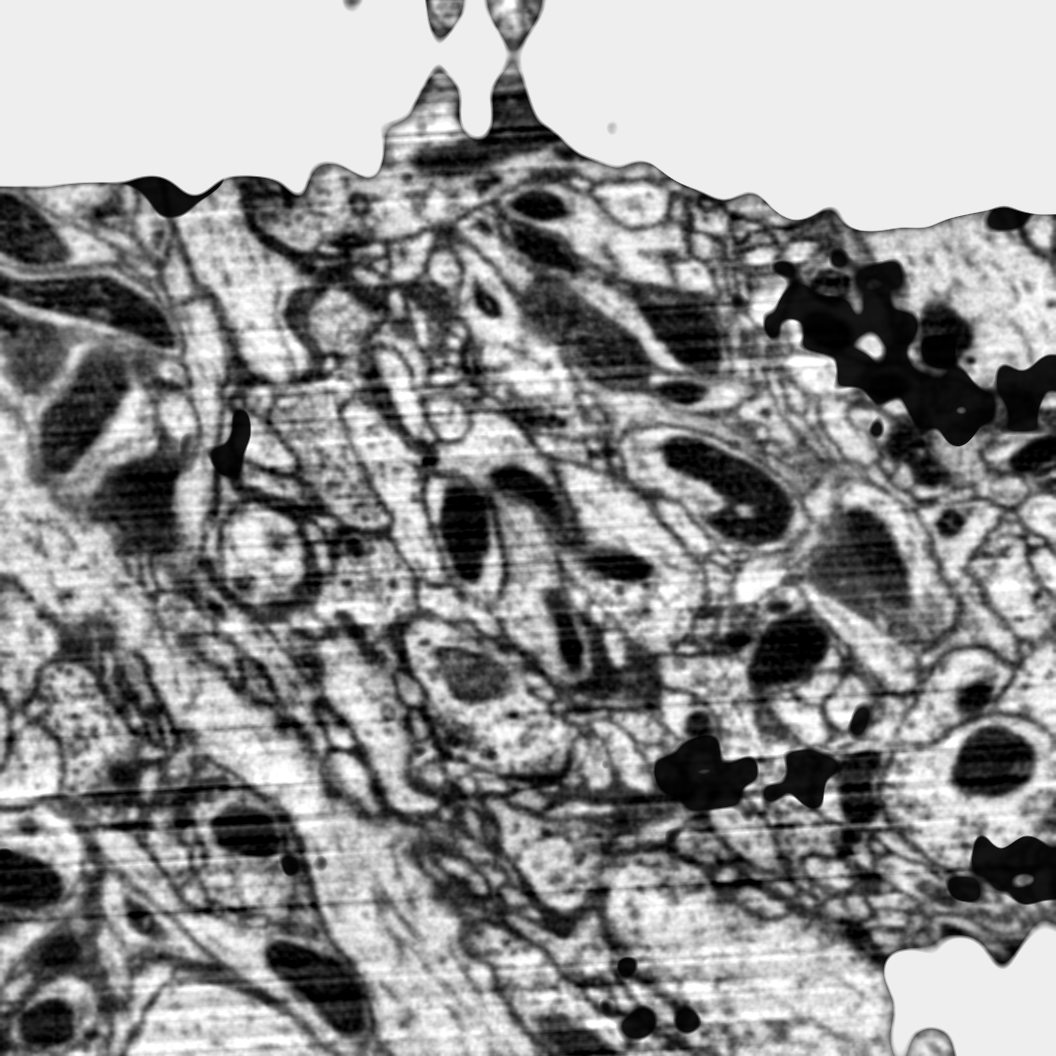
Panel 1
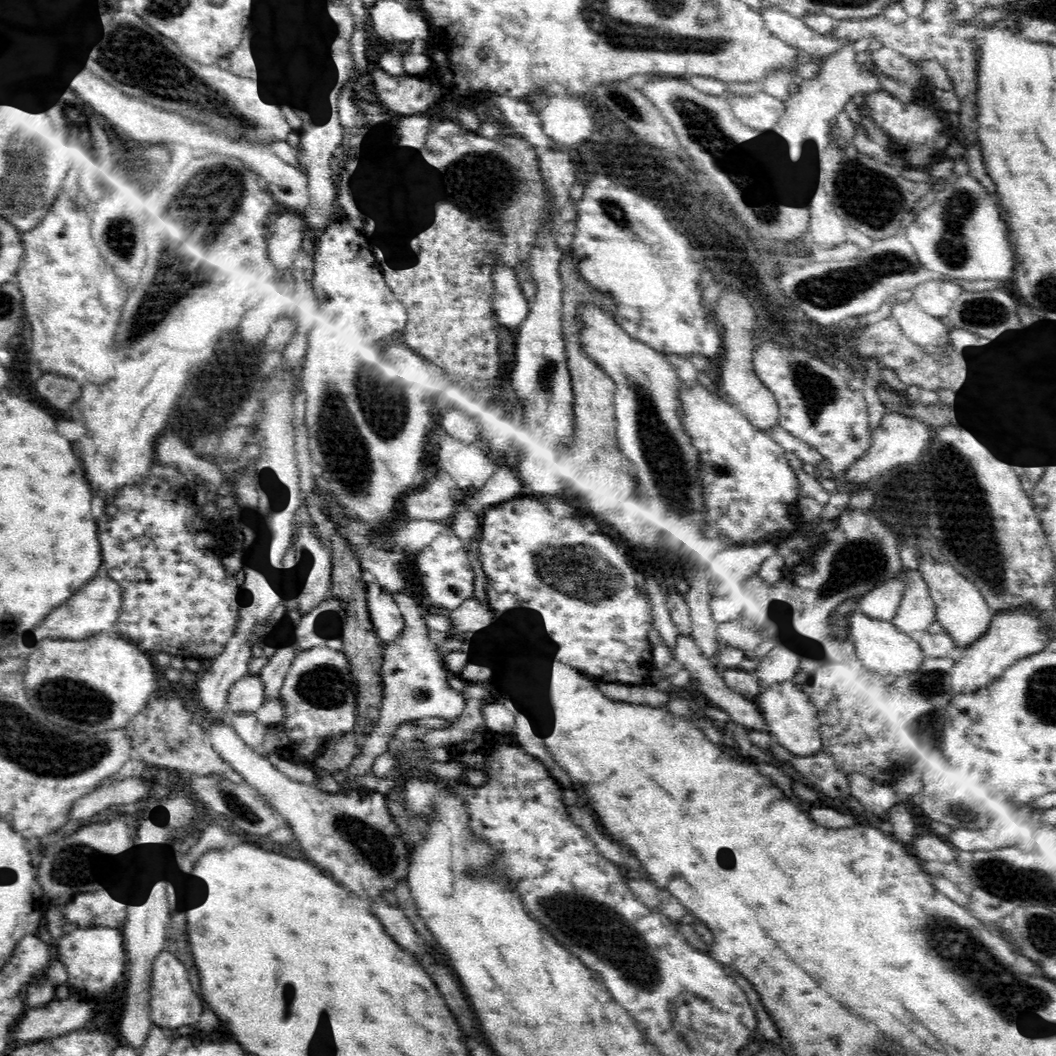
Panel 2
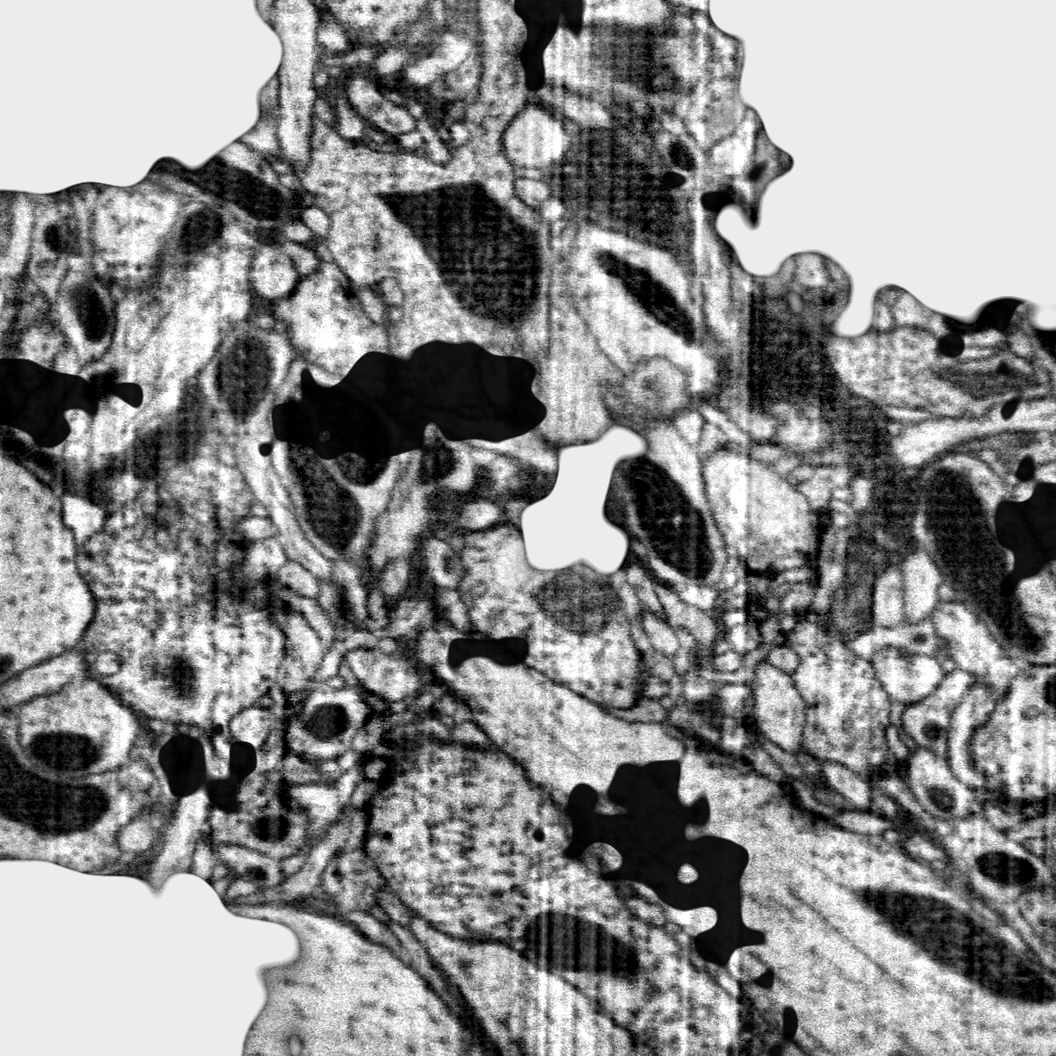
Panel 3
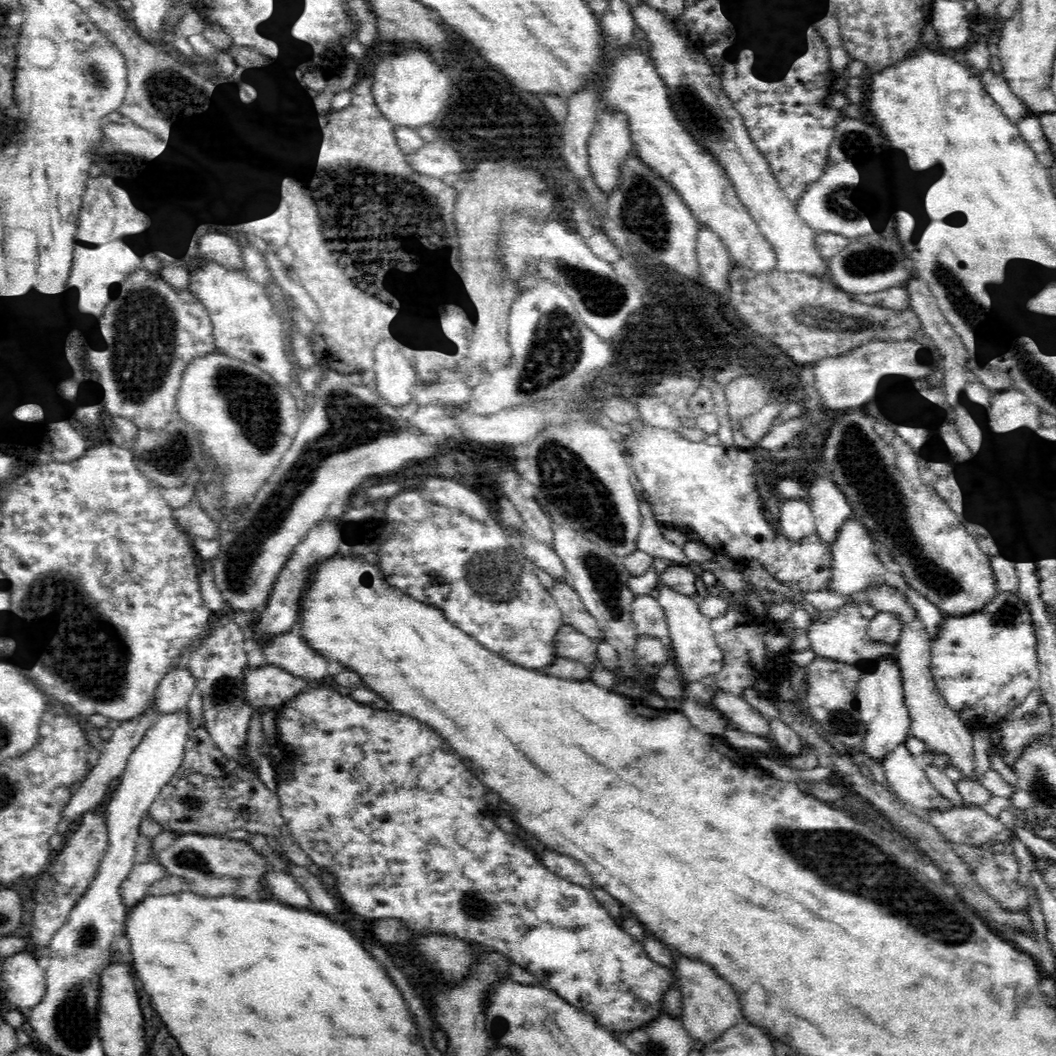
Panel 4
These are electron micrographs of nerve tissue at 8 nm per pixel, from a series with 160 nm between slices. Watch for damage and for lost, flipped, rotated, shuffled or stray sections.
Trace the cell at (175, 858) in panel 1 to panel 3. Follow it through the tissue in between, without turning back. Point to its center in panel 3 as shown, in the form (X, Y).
(251, 728)

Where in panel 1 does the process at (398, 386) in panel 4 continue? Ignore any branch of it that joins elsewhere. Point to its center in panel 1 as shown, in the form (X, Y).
(394, 374)

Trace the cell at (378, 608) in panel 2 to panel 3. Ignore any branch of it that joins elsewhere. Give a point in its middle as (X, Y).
(392, 679)

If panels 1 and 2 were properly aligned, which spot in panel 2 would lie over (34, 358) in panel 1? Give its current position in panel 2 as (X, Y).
(143, 182)

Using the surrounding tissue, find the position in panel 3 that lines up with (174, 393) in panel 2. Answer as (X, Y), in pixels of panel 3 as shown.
(147, 439)

